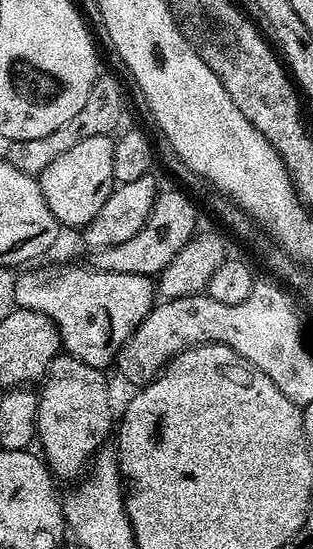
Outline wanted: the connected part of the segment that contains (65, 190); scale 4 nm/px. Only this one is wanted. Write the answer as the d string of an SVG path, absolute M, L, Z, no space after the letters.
M108 134L103 136L87 136L87 140L75 144L68 152L63 152L53 163L47 164L39 175L41 191L47 200L47 208L55 215L62 227L78 226L84 228L99 216L103 204L107 204L107 196L111 196L115 185L114 139Z

